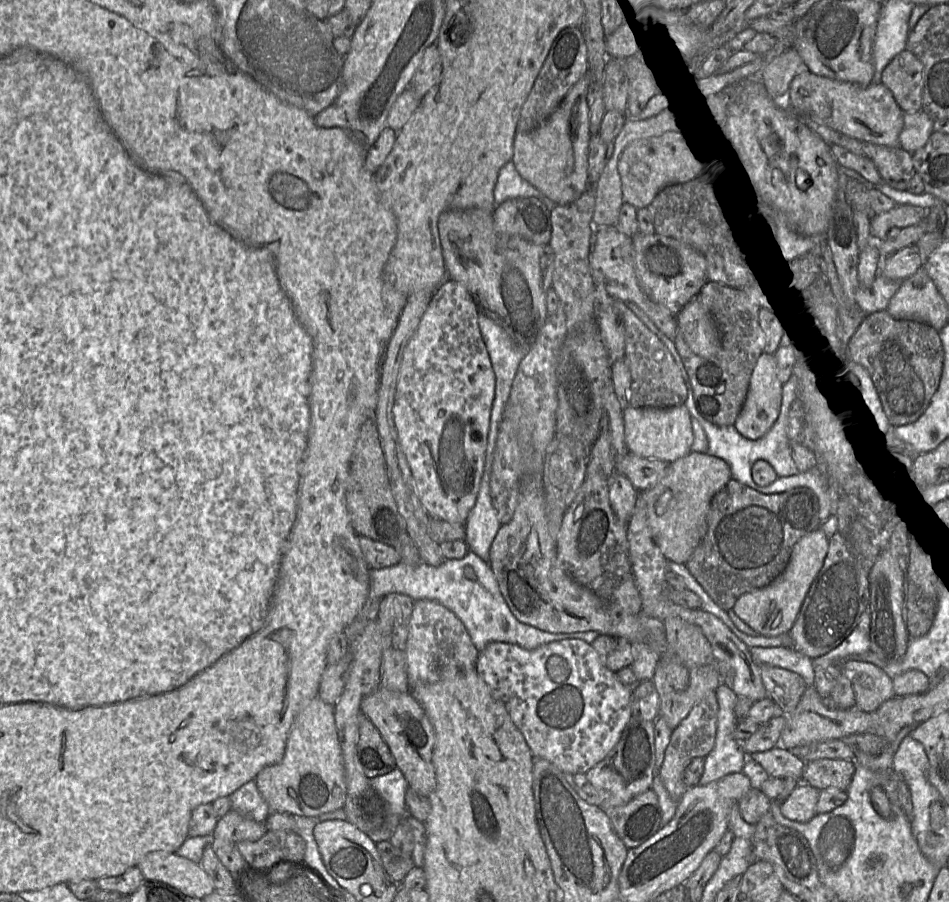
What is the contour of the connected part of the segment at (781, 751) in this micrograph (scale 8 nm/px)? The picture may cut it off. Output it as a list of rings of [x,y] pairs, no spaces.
[[[778,744],[766,751],[755,752],[749,757],[760,763],[769,777],[782,779],[792,777],[797,781],[802,780],[805,762],[782,744]]]

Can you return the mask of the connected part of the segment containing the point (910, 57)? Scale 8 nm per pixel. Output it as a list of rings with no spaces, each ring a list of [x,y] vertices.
[[[905,49],[892,59],[882,73],[882,83],[891,91],[904,114],[922,110],[923,66],[912,52]]]

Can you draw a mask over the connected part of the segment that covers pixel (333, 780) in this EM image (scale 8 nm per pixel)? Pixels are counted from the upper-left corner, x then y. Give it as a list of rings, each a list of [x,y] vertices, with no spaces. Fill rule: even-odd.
[[[318,696],[308,702],[289,733],[281,761],[262,769],[254,781],[271,811],[318,817],[344,808],[347,788],[334,706],[323,702]]]

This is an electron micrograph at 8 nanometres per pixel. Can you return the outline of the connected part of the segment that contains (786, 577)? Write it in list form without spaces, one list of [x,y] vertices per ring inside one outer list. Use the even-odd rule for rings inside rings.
[[[821,527],[803,536],[795,544],[783,572],[765,587],[741,595],[733,607],[735,614],[761,636],[771,637],[789,632],[811,583],[823,566],[829,540]]]

